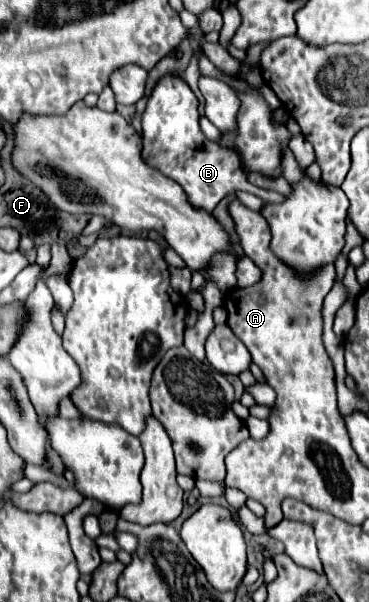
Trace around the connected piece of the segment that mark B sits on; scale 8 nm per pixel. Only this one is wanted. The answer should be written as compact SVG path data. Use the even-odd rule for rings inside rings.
M165 74L159 78L159 82L155 84L149 100L147 100L147 108L143 112L143 158L145 162L149 162L149 166L157 168L159 172L163 172L167 178L175 180L187 194L187 200L191 206L199 208L199 210L209 210L209 214L213 212L213 208L217 206L217 202L221 198L225 198L227 194L233 194L235 190L245 190L251 192L255 196L259 196L265 202L281 202L283 194L271 192L271 190L263 190L253 186L251 182L247 182L241 166L239 166L239 156L233 150L225 150L217 144L213 144L211 140L207 140L199 128L199 112L197 112L197 96L193 94L193 90L185 84L185 80L177 74Z

